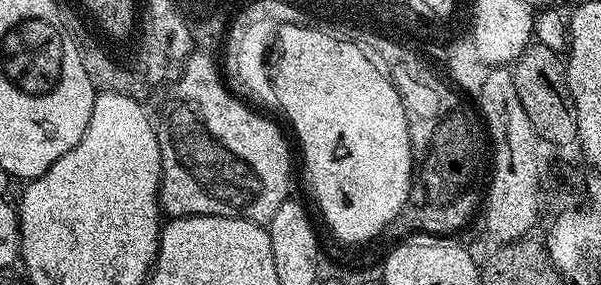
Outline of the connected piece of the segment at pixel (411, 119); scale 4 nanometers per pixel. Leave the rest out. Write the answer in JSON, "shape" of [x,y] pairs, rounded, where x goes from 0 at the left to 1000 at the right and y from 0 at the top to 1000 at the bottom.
{"shape":[[[774,358],[745,389],[729,389],[722,404],[705,404],[672,375],[679,425],[682,484],[682,547],[689,554],[689,607],[682,688],[672,733],[649,779],[646,825],[656,846],[669,846],[687,811],[697,811],[702,832],[749,832],[762,811],[797,737],[805,698],[805,660],[812,642],[812,474],[799,428],[797,407]]]}

